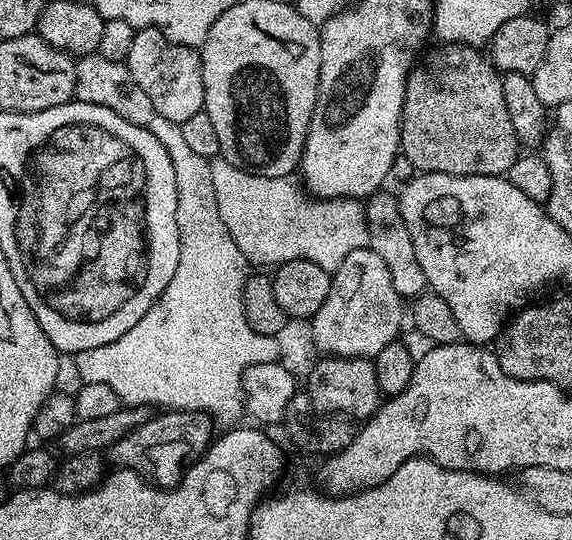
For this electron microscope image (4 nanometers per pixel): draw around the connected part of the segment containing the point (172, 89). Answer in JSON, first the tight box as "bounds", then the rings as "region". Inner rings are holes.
{"bounds":[126,28,204,124],"region":[[[142,28],[134,34],[126,63],[130,74],[134,74],[134,82],[138,82],[146,98],[150,98],[150,106],[154,106],[157,116],[181,124],[186,118],[204,111],[202,62],[197,49],[170,42],[170,38],[156,28]]]}

